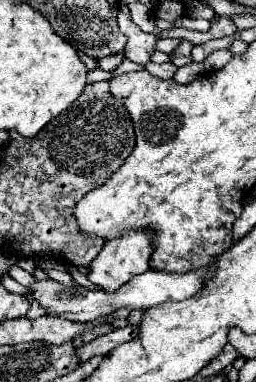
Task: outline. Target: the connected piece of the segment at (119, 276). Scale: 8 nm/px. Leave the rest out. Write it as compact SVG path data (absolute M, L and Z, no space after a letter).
M132 232L124 234L124 238L118 238L114 242L106 242L102 252L88 266L88 280L102 288L104 292L116 292L122 284L148 270L148 258L152 256L150 240L152 240L150 232Z

